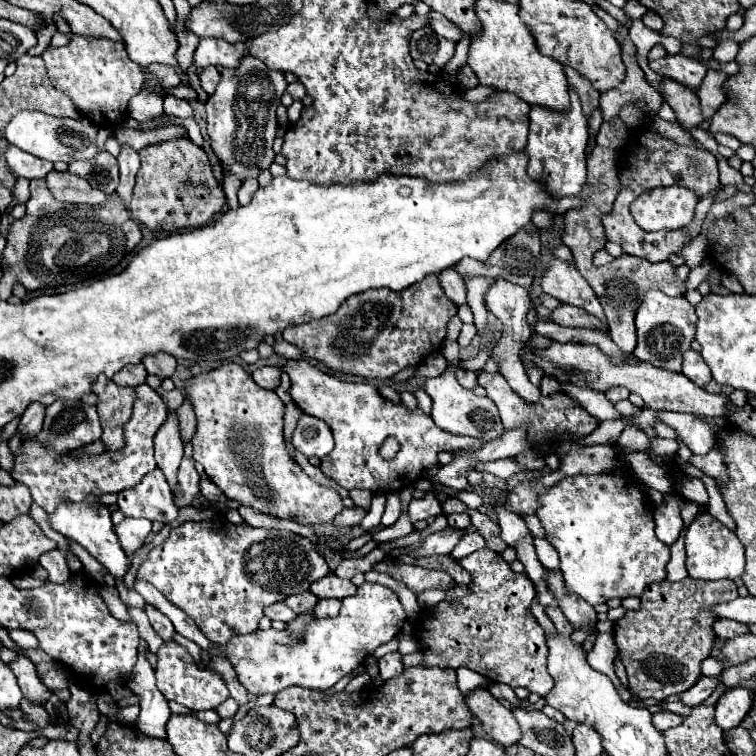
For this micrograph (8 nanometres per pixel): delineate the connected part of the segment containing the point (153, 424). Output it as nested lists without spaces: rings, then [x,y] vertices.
[[[142,384],[136,388],[136,402],[134,402],[134,412],[130,420],[124,424],[124,448],[116,452],[102,452],[102,454],[84,454],[80,450],[72,452],[54,452],[40,442],[22,442],[20,454],[14,458],[12,466],[12,478],[16,482],[22,482],[30,488],[34,502],[46,510],[46,514],[52,514],[58,506],[60,500],[72,500],[72,502],[82,502],[86,496],[94,494],[110,494],[110,492],[122,492],[126,488],[136,486],[148,472],[156,468],[154,460],[154,434],[166,420],[168,410],[150,386]]]

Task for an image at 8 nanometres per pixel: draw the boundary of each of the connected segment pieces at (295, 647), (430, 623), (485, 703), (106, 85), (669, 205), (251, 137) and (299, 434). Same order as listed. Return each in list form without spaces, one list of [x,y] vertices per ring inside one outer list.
[[[364,582],[354,596],[342,600],[338,616],[308,622],[300,638],[294,638],[286,628],[258,628],[252,634],[234,636],[230,644],[212,644],[210,652],[230,658],[238,682],[254,696],[278,694],[288,686],[328,690],[340,678],[362,665],[380,644],[392,640],[400,632],[404,620],[406,612],[390,588]]]
[[[482,548],[466,558],[460,564],[470,572],[472,584],[470,592],[454,602],[440,602],[434,608],[424,608],[414,624],[414,638],[420,644],[424,654],[424,666],[442,666],[442,668],[470,668],[492,682],[504,682],[510,688],[528,688],[540,696],[546,696],[554,688],[552,676],[546,672],[546,642],[544,630],[536,622],[530,612],[532,598],[536,596],[536,588],[526,574],[516,574],[502,560],[500,554],[494,554],[490,548]]]
[[[480,686],[472,690],[470,694],[464,696],[464,700],[472,716],[480,720],[482,728],[494,742],[502,746],[512,746],[520,740],[520,728],[512,712],[502,708],[502,704],[488,692],[488,688]]]
[[[74,34],[66,46],[44,50],[42,58],[46,62],[48,76],[74,100],[82,116],[104,128],[114,128],[128,118],[128,102],[142,90],[146,80],[144,70],[128,58],[124,44],[108,38]]]
[[[682,186],[654,188],[644,192],[630,204],[630,212],[640,228],[656,232],[670,228],[686,228],[694,218],[698,196]]]
[[[244,56],[236,70],[222,70],[222,80],[216,92],[206,102],[208,138],[224,174],[236,176],[240,182],[258,178],[274,162],[272,142],[276,138],[276,108],[286,92],[282,72],[266,68],[258,58]]]
[[[302,414],[292,436],[292,444],[306,458],[324,458],[334,448],[334,438],[328,424],[320,418]]]

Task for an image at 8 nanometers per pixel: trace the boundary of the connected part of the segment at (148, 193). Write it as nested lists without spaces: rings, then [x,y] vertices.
[[[168,140],[140,150],[142,166],[136,174],[130,214],[152,230],[176,232],[184,228],[206,226],[224,206],[226,198],[214,180],[208,156],[192,140]]]

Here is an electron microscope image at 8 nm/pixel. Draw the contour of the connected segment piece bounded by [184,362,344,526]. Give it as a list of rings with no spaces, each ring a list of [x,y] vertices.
[[[226,362],[212,372],[192,376],[184,384],[186,398],[192,402],[198,428],[192,438],[194,448],[194,460],[204,466],[206,476],[230,498],[238,500],[244,506],[256,508],[260,512],[266,512],[270,516],[278,518],[294,518],[300,524],[324,524],[332,522],[338,512],[342,512],[342,498],[332,488],[316,484],[312,478],[308,478],[296,460],[288,454],[288,448],[282,438],[282,416],[284,416],[284,404],[276,396],[274,390],[260,388],[252,376],[238,364]]]

